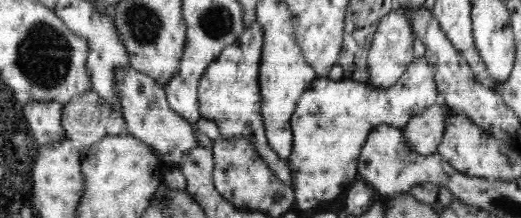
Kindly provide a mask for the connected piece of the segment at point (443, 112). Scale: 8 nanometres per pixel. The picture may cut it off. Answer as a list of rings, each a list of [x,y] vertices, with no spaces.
[[[433,103],[409,119],[403,127],[402,135],[408,147],[419,155],[433,155],[438,152],[443,134],[447,129],[447,117],[451,115],[451,108],[445,103]]]

